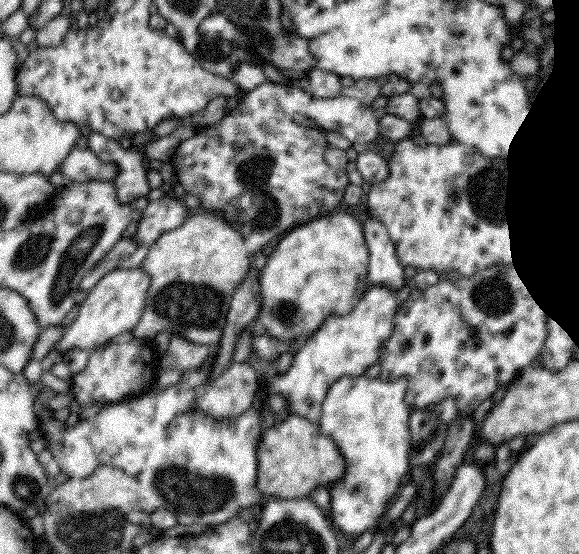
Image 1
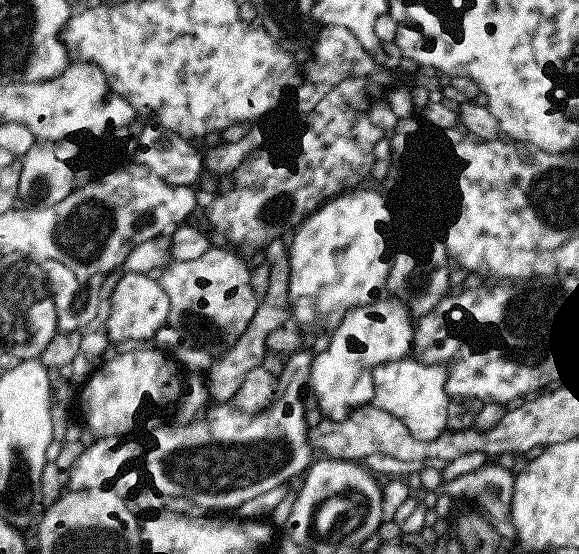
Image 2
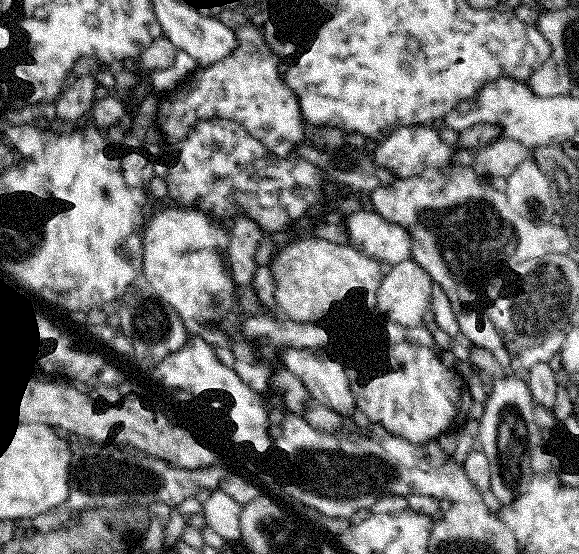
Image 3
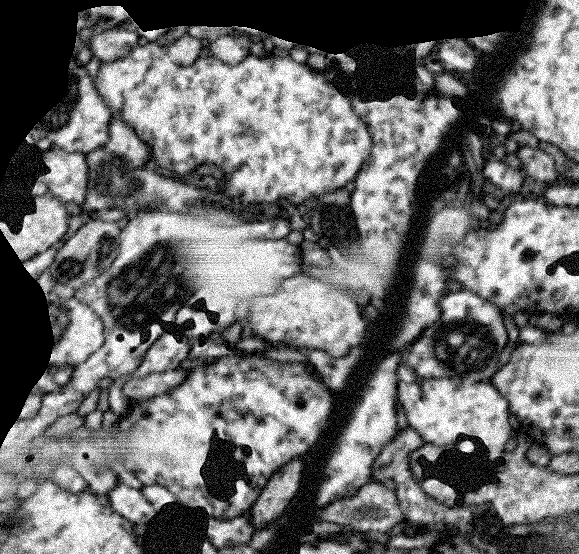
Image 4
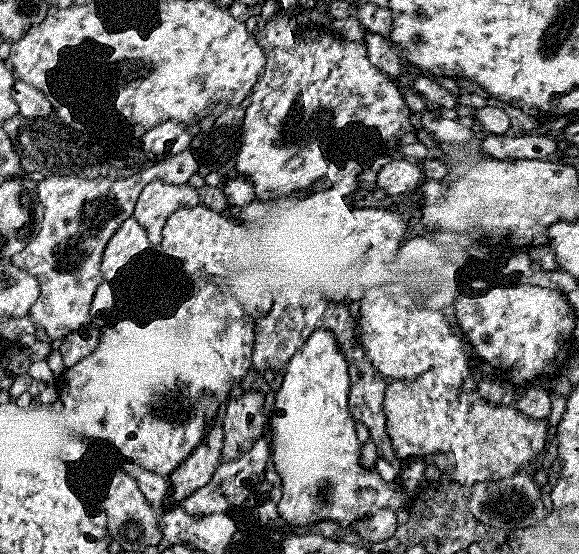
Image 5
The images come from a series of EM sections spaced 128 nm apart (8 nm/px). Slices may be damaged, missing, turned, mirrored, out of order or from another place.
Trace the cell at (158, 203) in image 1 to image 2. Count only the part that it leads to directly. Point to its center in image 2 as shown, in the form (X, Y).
(187, 244)

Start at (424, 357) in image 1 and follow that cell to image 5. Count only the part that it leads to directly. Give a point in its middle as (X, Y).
(524, 329)

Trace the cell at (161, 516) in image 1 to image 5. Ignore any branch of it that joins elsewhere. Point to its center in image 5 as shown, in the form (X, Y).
(231, 485)

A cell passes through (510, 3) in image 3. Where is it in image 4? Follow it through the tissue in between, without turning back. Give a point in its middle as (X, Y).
(115, 44)

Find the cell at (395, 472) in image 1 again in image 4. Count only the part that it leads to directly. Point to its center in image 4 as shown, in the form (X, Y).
(465, 425)

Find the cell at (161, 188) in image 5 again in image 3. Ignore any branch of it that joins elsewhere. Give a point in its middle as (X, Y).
(380, 240)

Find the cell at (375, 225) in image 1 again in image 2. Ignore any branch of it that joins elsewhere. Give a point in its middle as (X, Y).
(422, 277)

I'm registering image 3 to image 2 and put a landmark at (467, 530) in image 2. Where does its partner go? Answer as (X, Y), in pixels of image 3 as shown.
(125, 520)

